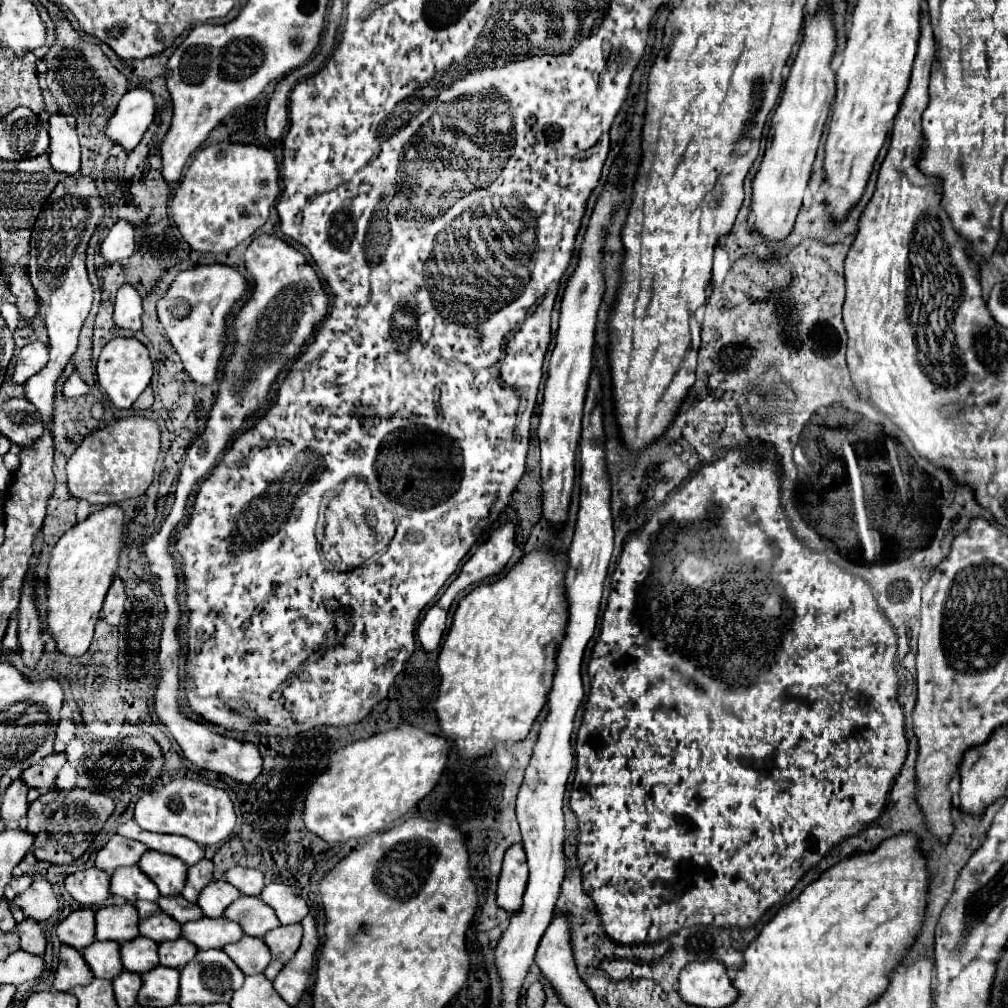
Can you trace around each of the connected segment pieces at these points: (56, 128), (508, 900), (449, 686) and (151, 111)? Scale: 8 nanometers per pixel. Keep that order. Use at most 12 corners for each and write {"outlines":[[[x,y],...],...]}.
{"outlines":[[[76,117],[48,119],[50,163],[56,171],[80,171]],[[522,845],[504,853],[496,903],[518,911],[528,881]],[[568,553],[460,599],[436,713],[462,757],[524,739],[554,683]],[[134,87],[106,135],[134,149],[156,115],[154,95]]]}

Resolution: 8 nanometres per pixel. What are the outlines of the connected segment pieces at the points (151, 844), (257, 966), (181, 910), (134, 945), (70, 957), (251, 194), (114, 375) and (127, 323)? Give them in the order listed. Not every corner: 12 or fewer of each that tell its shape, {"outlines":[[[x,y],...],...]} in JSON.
{"outlines":[[[134,819],[118,833],[196,865],[204,849],[180,835],[150,833]],[[244,935],[224,951],[246,975],[264,973],[270,949]],[[180,895],[158,905],[178,923],[202,919],[202,909]],[[146,937],[122,943],[124,969],[140,975],[160,963],[158,943]],[[62,945],[56,991],[94,979],[82,951]],[[200,149],[172,197],[194,251],[224,253],[280,195],[276,155]],[[114,337],[100,353],[100,387],[130,409],[154,373],[136,337]],[[124,283],[114,303],[114,323],[138,331],[142,297]]]}

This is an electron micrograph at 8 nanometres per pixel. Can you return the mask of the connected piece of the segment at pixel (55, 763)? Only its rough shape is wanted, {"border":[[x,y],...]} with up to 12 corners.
{"border":[[52,753],[22,773],[28,787],[48,789],[66,763],[66,753]]}

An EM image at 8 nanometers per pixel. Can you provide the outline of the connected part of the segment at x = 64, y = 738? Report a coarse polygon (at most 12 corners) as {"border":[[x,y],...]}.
{"border":[[62,719],[56,731],[54,749],[64,751],[74,737],[74,721]]}

